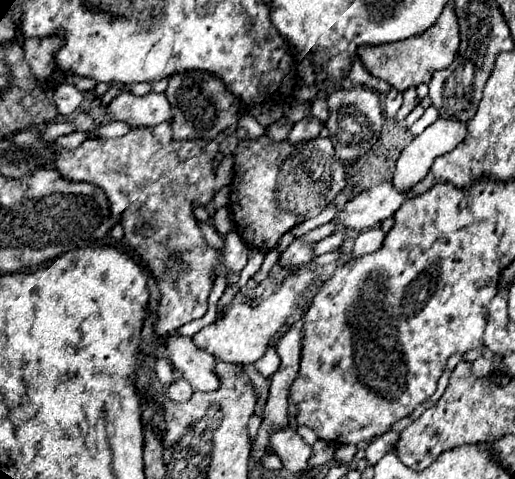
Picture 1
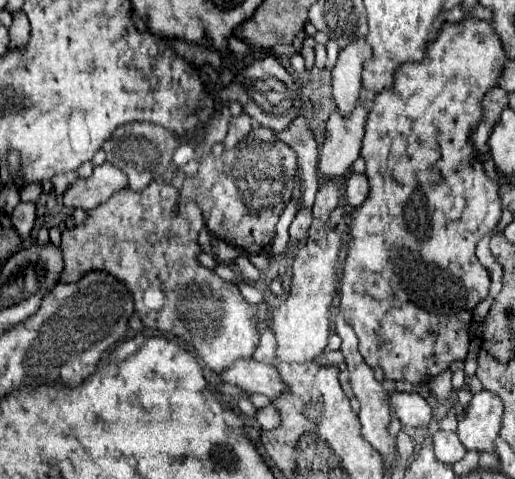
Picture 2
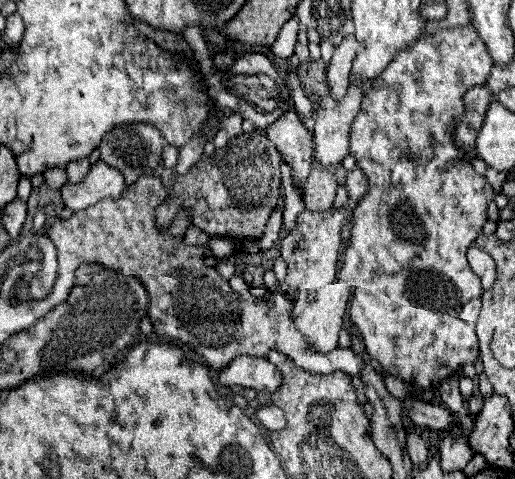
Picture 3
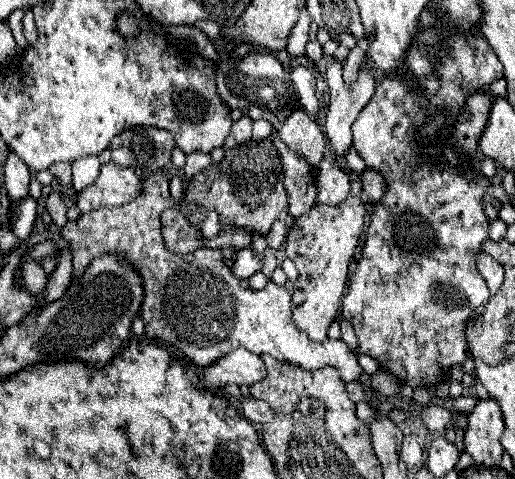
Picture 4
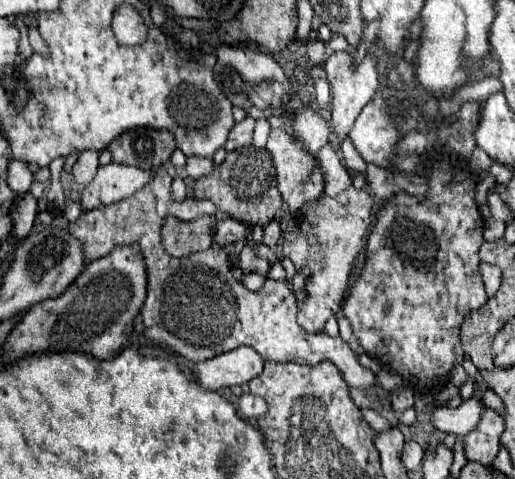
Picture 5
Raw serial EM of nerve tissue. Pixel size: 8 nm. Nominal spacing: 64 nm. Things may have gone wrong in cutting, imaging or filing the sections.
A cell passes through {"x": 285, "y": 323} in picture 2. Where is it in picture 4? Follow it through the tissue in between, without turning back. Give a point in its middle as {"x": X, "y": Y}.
{"x": 322, "y": 250}

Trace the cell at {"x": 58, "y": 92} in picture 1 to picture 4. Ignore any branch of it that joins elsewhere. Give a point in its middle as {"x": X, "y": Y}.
{"x": 23, "y": 214}

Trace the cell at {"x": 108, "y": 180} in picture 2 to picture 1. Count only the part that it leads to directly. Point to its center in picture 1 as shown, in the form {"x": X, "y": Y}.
{"x": 152, "y": 110}

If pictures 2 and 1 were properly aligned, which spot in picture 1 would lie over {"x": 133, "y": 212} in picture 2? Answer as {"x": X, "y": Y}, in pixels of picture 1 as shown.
{"x": 162, "y": 155}

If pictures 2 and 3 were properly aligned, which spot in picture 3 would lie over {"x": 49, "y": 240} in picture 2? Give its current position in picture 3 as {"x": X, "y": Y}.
{"x": 40, "y": 238}

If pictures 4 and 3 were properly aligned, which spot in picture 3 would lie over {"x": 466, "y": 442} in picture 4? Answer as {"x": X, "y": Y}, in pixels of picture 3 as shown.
{"x": 475, "y": 444}

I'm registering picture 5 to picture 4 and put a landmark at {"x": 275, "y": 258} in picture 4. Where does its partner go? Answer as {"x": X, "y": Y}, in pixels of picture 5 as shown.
{"x": 275, "y": 258}

